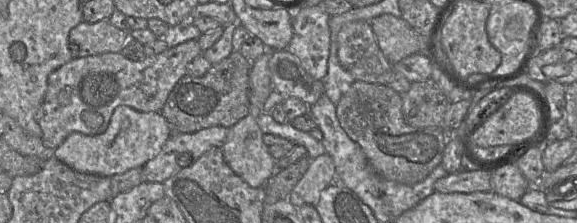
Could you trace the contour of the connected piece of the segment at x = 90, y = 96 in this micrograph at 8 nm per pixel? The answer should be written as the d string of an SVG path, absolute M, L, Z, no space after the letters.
M192 39L139 61L130 60L120 52L74 57L48 77L47 90L35 116L42 130L40 139L46 147L55 150L71 133L100 135L107 130L115 108L120 105L129 106L140 112L161 112L177 82L187 74L188 63L201 54L202 49L198 40Z

